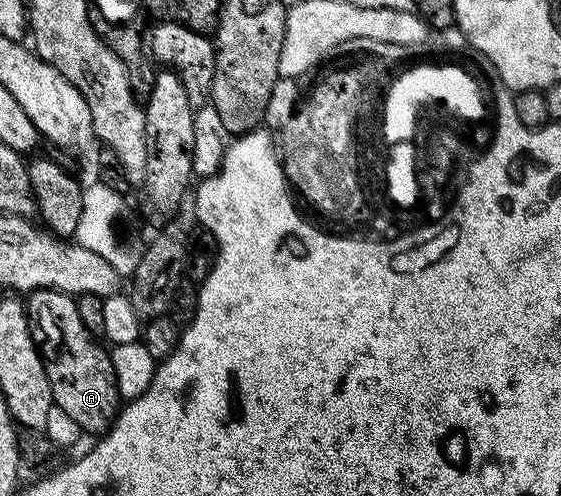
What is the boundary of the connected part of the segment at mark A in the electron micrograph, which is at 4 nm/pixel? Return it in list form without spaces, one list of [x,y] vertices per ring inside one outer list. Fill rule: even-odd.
[[[55,289],[34,290],[27,298],[27,313],[29,316],[29,331],[35,340],[38,352],[41,354],[47,372],[47,380],[51,384],[53,405],[63,408],[63,411],[67,412],[71,420],[75,420],[75,424],[86,435],[104,435],[112,428],[113,422],[117,419],[123,399],[121,393],[117,391],[115,368],[113,367],[110,351],[108,349],[104,350],[97,343],[100,341],[83,324],[83,320],[79,320],[76,297]]]

